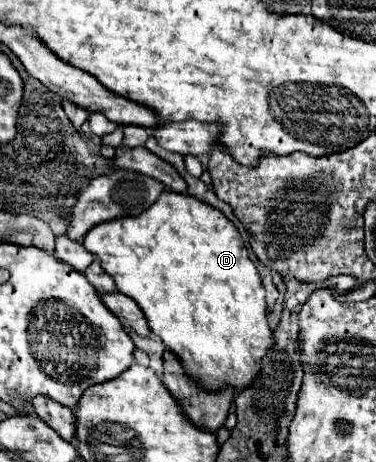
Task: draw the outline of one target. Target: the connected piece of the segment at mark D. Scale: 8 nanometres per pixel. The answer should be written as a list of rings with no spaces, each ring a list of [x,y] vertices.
[[[165,190],[141,216],[103,222],[89,230],[83,246],[101,260],[105,272],[115,280],[117,290],[137,302],[149,328],[179,358],[185,374],[203,390],[215,392],[231,386],[237,394],[251,386],[261,372],[261,358],[273,346],[273,332],[267,324],[265,288],[237,228],[217,208],[199,202],[195,196]]]

